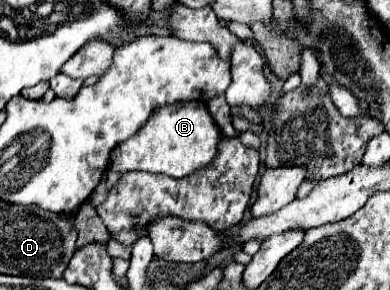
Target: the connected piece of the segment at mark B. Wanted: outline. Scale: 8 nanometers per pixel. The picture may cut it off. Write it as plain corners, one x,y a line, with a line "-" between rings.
184,102
158,108
148,124
140,128
132,138
118,144
110,156
110,170
130,172
130,170
146,170
160,172
172,178
184,178
196,170
206,168
214,156
218,156
218,142
222,140
222,132
218,124
212,120
204,102

